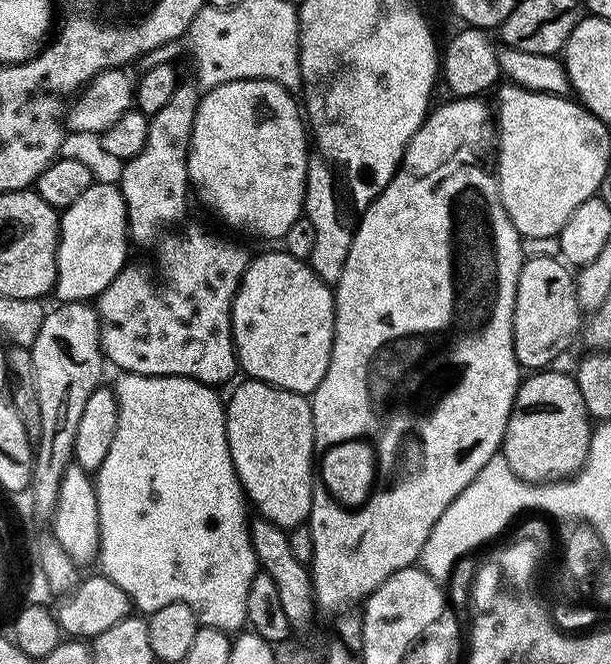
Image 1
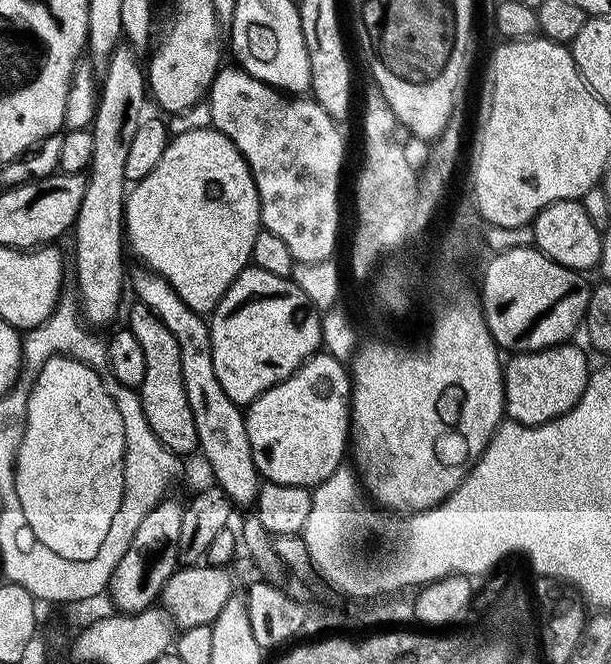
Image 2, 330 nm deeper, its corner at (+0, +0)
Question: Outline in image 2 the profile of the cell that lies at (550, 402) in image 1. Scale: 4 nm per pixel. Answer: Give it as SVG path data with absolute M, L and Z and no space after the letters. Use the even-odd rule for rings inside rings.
M565 342L563 344L556 344L552 348L544 348L541 352L522 352L511 357L512 361L507 361L504 364L504 406L507 415L511 417L515 423L535 426L537 424L546 424L550 420L556 419L557 416L566 415L569 410L582 398L582 394L588 385L588 377L590 375L590 367L588 368L588 356L580 348L575 348L575 343Z

